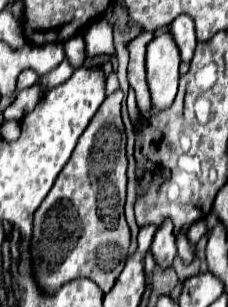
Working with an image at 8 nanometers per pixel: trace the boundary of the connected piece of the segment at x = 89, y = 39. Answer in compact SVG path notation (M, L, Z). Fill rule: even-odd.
M102 18L96 24L90 24L90 28L84 34L86 40L86 54L96 56L96 54L114 54L112 46L112 26Z

